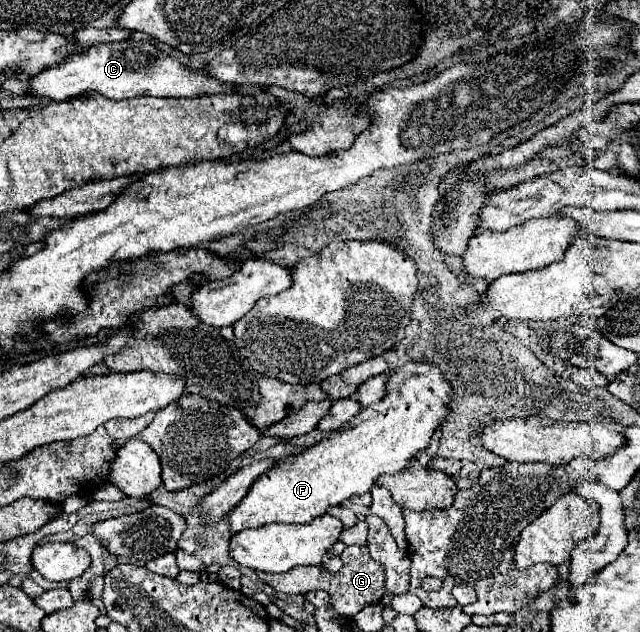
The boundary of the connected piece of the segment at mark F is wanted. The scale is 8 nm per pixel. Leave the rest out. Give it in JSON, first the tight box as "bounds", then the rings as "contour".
{"bounds":[226,361,452,535],"contour":[[[410,361],[402,369],[390,371],[386,379],[386,395],[380,403],[362,409],[352,421],[344,423],[338,431],[330,433],[330,437],[320,439],[312,447],[306,447],[302,453],[288,455],[278,459],[266,473],[262,473],[248,489],[246,497],[226,515],[226,523],[230,527],[230,535],[250,527],[262,527],[268,523],[296,523],[306,525],[312,519],[326,513],[328,507],[336,507],[342,501],[368,493],[372,483],[384,473],[404,471],[410,461],[430,445],[432,433],[436,427],[448,417],[452,401],[452,389],[442,369],[428,361]]]}

